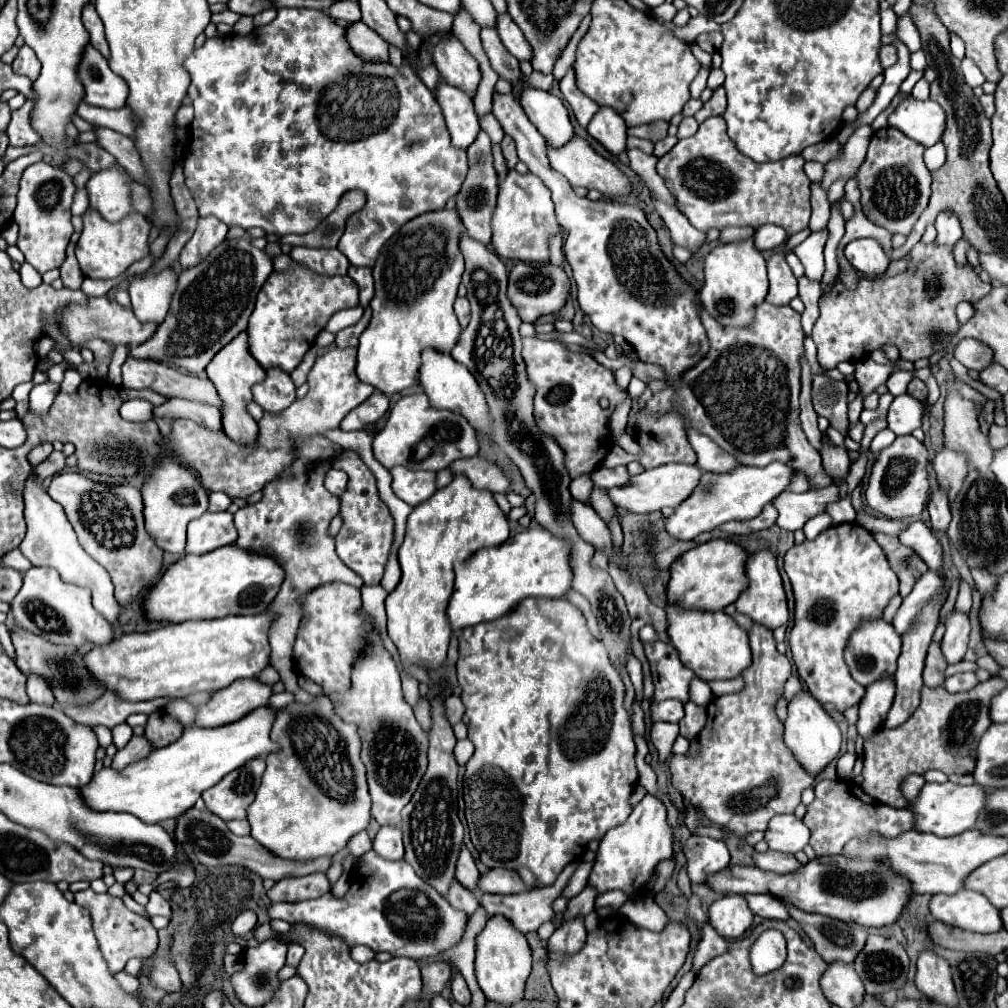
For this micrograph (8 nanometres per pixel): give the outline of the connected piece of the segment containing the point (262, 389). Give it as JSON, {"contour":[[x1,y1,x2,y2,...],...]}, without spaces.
{"contour":[[267,369,263,381,253,385,253,399,263,411,281,413,295,401,295,385,283,369]]}

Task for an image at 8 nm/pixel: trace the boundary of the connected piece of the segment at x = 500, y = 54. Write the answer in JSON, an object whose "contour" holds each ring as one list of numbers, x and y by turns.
{"contour":[[481,29,481,43,491,61,491,67,499,73,499,77,509,83,517,83,523,75,519,69,519,61,501,45,497,31]]}

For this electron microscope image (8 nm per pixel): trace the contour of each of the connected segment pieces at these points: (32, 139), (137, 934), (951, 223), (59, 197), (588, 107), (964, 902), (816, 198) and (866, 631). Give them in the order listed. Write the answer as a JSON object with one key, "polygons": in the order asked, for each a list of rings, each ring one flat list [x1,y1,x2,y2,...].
{"polygons":[[[25,101,25,105,17,111,11,113,11,123,7,127,9,143,13,147,23,147,23,145,35,145,41,141,41,133,33,129,31,125,31,113,33,113,33,101]],[[85,889,75,893,75,903,85,907,93,917,93,931,99,941,99,949,113,973,125,969,125,963,131,957,151,957,159,947,157,929,145,917,129,911,121,897,113,897,109,893,95,893,93,889]],[[941,211,935,219,935,227,937,227,935,241,941,245,955,245,963,237,961,223,953,211]],[[45,161,33,163,23,171,17,193,17,209,13,213,13,221,19,225,19,241,17,247,25,255,25,261,33,265,39,273,55,269,65,259,65,249,73,235,71,225,71,201,75,193,73,177,65,171,47,165]],[[569,67,567,75,561,79,561,93,567,99,567,103,571,105,577,123,581,127,587,127,587,123,591,121,591,117,597,113,599,105,595,101,591,101,589,97,585,97,585,93,581,93,581,89,575,83,575,71,573,71,573,67]],[[961,889,955,895,933,895,929,911,933,919,965,931,995,933,1003,927,999,911,989,899,969,889]],[[811,183,811,207,813,207,813,215,809,221,809,229,811,231,825,229,825,225,829,221,831,203,827,201,827,193,821,187,821,183]],[[869,619,869,621,861,621,861,625,851,633,849,643,845,647,845,663,849,667,851,677,867,687,873,681,881,679,881,675,893,675,897,669,897,657,901,651,901,637,899,633,893,629,891,623,883,621,883,619]]]}

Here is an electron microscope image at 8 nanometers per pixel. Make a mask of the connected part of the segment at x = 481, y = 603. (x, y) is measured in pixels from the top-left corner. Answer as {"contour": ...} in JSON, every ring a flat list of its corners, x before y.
{"contour":[[541,527,525,529,497,547,475,551,463,563,455,563,455,587,447,605,447,615,455,633,503,617,525,597,563,597,571,587,569,545,557,541]]}

